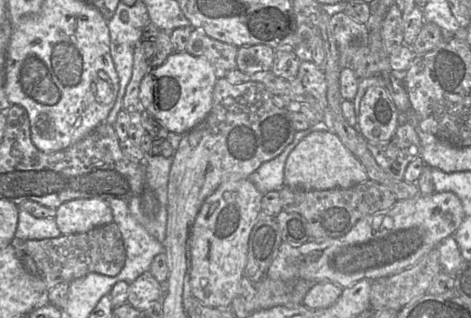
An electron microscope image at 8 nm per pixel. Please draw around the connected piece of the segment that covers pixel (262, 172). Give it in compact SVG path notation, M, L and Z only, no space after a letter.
M310 127L306 130L296 131L292 142L286 146L281 154L274 159L263 163L249 176L249 180L262 195L270 191L280 192L283 189L283 186L285 185L285 162L297 144L311 132Z

